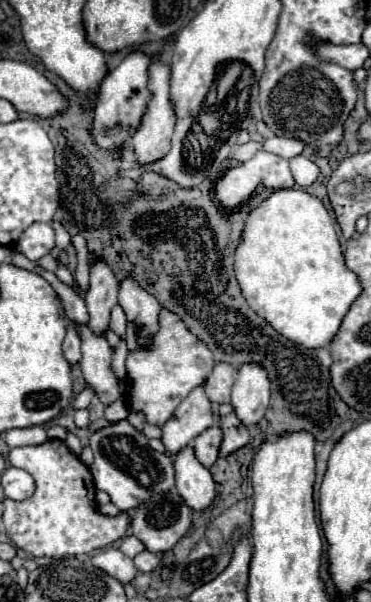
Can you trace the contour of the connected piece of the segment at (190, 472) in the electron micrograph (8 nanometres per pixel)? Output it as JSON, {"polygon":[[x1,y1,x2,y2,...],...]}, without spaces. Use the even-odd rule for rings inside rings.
{"polygon":[[191,447,177,453,175,459,175,489,193,511,205,511,215,499,215,483,193,455]]}

